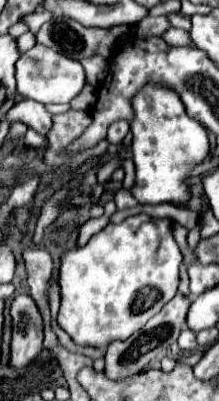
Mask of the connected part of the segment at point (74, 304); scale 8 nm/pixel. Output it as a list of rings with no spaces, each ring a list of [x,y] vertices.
[[[145,213],[127,217],[121,223],[107,223],[105,229],[95,233],[87,245],[67,251],[61,259],[61,309],[59,325],[79,345],[107,347],[115,339],[127,339],[139,331],[161,307],[177,295],[181,251],[173,239],[173,219],[153,219]]]

